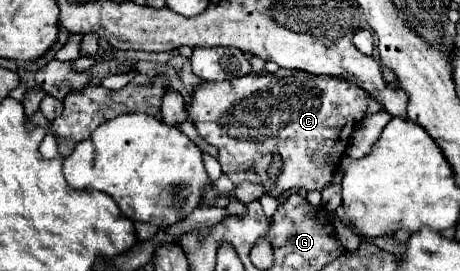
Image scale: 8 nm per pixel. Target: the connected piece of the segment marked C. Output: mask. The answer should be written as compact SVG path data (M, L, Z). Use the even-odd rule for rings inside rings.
M280 69L276 73L260 71L218 83L202 83L196 87L192 103L188 105L188 117L196 125L200 137L218 149L218 161L222 163L224 173L242 171L244 167L252 165L260 175L260 183L272 197L278 197L282 195L282 191L290 189L322 191L322 187L330 183L332 173L336 171L338 161L348 147L348 139L352 135L354 125L364 119L364 115L366 95L358 85L342 77L310 75L306 71L288 69ZM274 153L282 157L282 167L278 177L270 179L270 159L266 159L266 155Z

